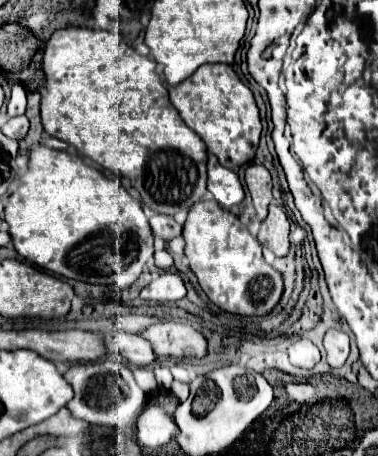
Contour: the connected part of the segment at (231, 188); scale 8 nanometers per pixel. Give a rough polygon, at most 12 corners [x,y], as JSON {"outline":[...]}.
{"outline":[[208,154],[208,190],[226,210],[244,200],[238,174]]}

